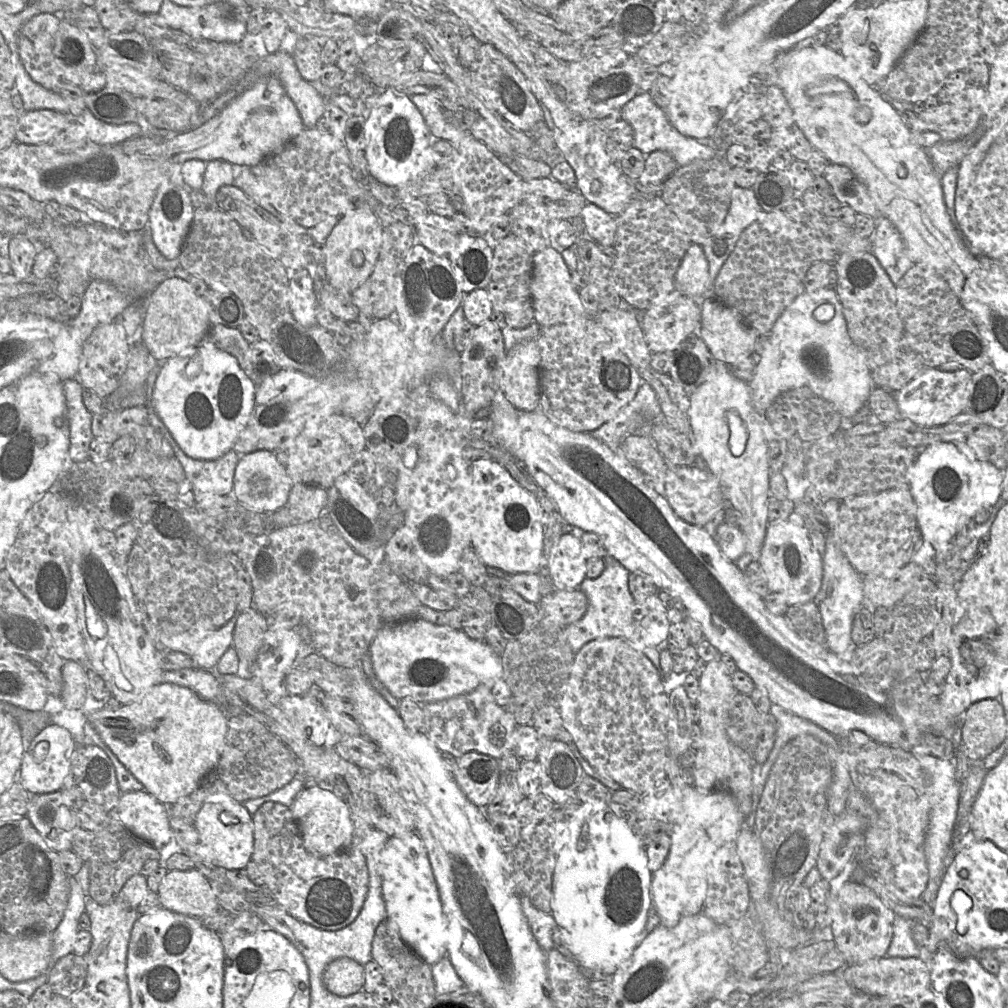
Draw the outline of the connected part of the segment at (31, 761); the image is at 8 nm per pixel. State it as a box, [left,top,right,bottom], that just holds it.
[20,724,75,794]

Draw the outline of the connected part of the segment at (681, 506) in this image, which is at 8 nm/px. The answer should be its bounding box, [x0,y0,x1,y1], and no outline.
[664,466,728,527]

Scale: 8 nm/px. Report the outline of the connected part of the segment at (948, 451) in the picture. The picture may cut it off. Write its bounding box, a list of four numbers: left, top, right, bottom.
[907,443,1002,551]

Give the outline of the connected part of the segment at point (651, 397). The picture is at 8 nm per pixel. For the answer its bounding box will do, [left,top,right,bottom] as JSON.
[591,381,662,448]

